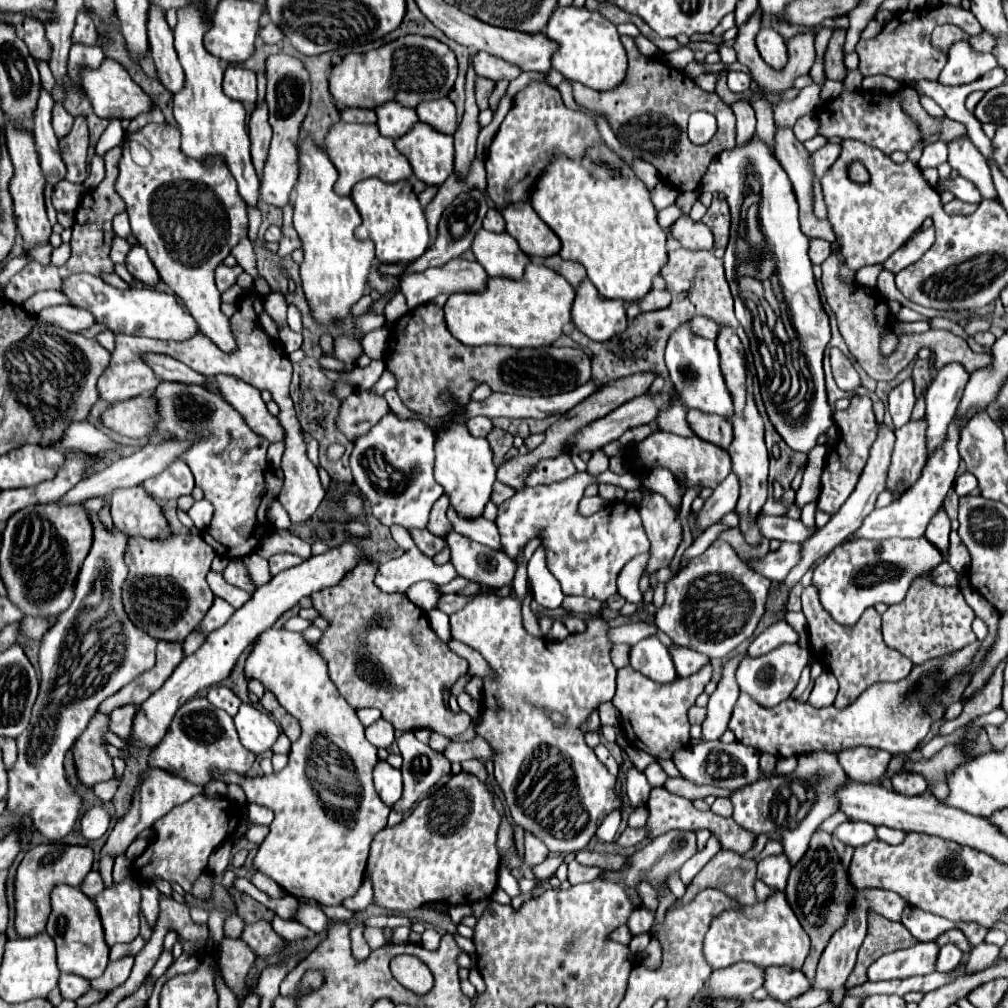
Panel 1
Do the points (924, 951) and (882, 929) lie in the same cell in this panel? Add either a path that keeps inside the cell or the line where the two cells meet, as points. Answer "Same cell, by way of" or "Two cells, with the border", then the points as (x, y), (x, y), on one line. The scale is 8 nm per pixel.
Two cells, with the border (867, 980), (868, 968), (874, 960), (881, 958), (884, 954), (896, 952), (896, 950), (911, 948), (919, 941)

